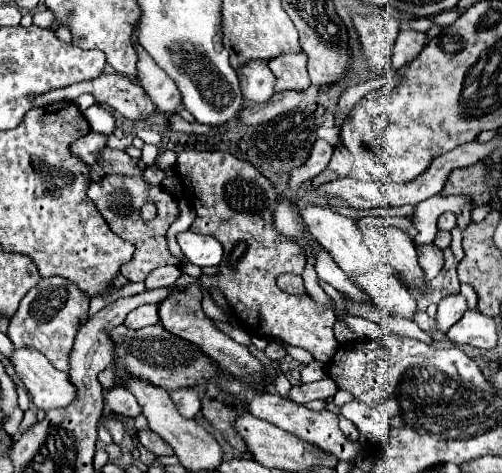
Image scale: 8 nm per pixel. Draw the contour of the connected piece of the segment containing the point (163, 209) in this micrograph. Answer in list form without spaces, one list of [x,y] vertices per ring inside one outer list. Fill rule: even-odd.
[[[104,175],[98,181],[90,181],[86,189],[88,199],[96,205],[100,215],[106,219],[110,229],[118,233],[122,239],[130,239],[130,243],[136,245],[134,257],[122,267],[122,275],[128,281],[144,281],[156,267],[162,265],[178,265],[178,259],[170,253],[166,243],[166,231],[168,227],[178,219],[178,199],[168,193],[162,185],[150,185],[144,175],[130,177],[130,175]],[[144,203],[156,205],[156,217],[150,221],[144,221],[140,215],[140,209]]]

